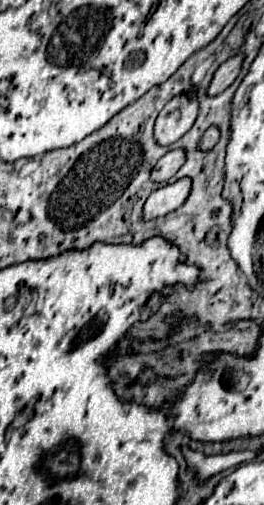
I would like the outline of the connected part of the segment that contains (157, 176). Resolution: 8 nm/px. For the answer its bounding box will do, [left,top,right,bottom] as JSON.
[152,149,186,181]

